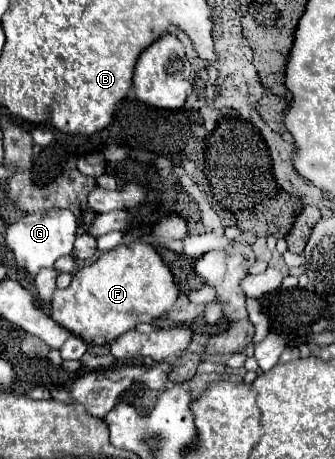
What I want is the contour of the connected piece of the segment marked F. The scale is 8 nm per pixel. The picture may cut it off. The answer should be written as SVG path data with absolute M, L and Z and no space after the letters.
M128 241L74 273L70 287L54 293L50 317L88 345L106 345L134 329L136 323L150 323L152 319L162 317L172 305L176 325L191 323L204 313L207 304L191 302L190 292L181 292L178 296L170 269L150 243Z

